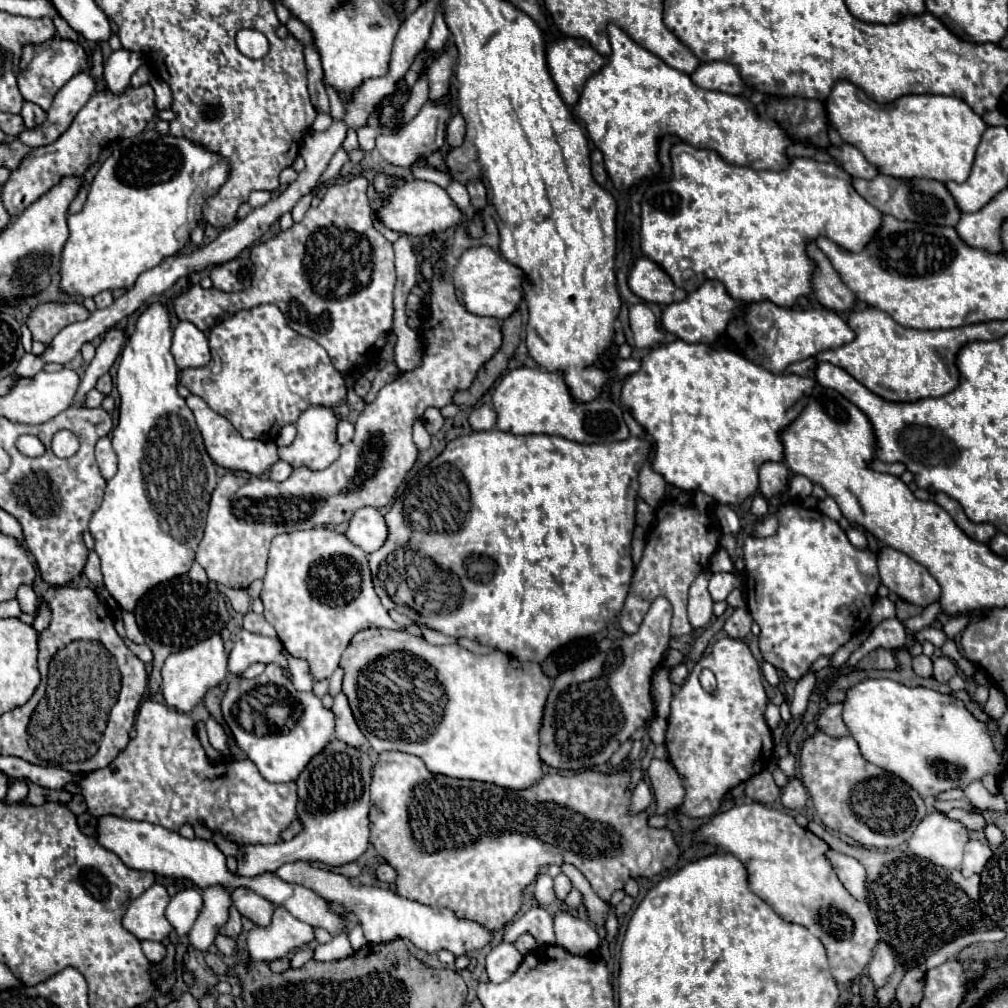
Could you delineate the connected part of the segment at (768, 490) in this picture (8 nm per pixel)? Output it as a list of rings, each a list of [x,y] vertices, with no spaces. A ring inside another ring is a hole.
[[[765,462],[759,468],[759,492],[765,498],[773,494],[785,494],[789,484],[789,470],[783,462]]]

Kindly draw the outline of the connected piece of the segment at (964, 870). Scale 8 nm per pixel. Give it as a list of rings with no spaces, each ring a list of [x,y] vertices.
[[[969,840],[965,844],[965,854],[963,854],[963,864],[961,864],[961,874],[965,878],[979,874],[983,870],[983,866],[987,864],[987,860],[991,858],[991,848],[987,842],[979,842],[979,840]]]

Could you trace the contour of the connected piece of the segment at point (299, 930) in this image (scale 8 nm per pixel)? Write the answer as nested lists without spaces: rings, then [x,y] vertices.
[[[279,906],[269,926],[255,926],[247,934],[247,950],[253,960],[279,960],[293,948],[307,946],[313,940],[313,928]]]

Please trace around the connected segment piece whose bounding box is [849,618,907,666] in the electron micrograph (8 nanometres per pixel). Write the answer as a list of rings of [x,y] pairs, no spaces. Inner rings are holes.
[[[893,618],[893,620],[883,620],[883,622],[879,622],[879,624],[873,628],[873,632],[871,632],[869,638],[865,640],[865,644],[851,654],[849,666],[855,666],[865,654],[869,654],[869,652],[875,650],[875,648],[887,648],[887,650],[901,648],[901,646],[905,646],[905,640],[907,640],[905,628],[903,628],[903,624],[901,624],[897,618]]]

